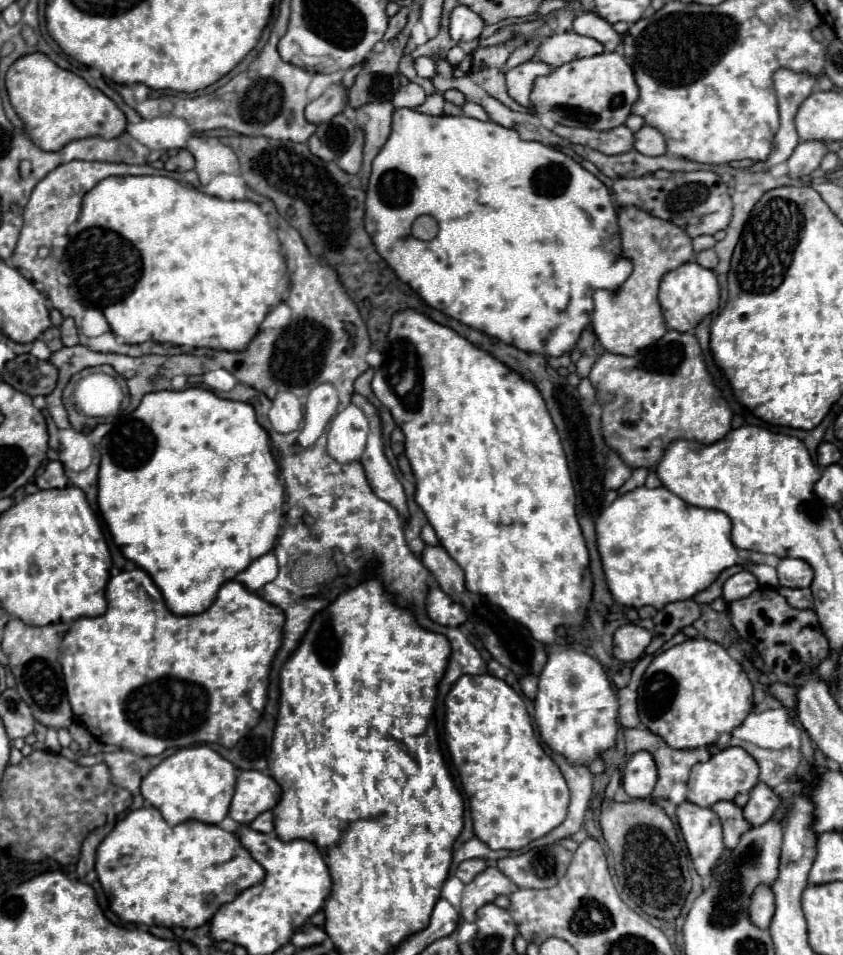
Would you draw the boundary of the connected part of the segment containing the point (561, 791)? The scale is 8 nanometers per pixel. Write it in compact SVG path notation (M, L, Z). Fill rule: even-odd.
M492 674L462 676L456 680L446 696L446 742L454 766L460 772L464 794L470 800L474 832L492 850L520 850L564 822L566 804L570 802L566 780L558 764L544 752L536 738L522 696L504 680Z

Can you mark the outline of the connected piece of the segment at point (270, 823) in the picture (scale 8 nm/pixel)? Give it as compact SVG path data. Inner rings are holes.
M264 812L264 814L260 814L254 822L250 822L248 826L250 826L252 830L258 830L258 832L268 834L268 832L274 830L274 816L272 816L272 812Z

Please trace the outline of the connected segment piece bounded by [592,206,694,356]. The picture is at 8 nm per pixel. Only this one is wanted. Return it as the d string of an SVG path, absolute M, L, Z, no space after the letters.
M620 206L618 224L622 234L624 256L632 260L634 270L618 292L608 292L608 290L594 292L592 328L600 344L608 352L634 356L638 350L658 342L666 334L666 324L658 302L658 286L664 274L692 260L694 250L692 250L692 238L686 234L686 230L674 226L672 222L662 222L652 214L646 214L646 210L638 206Z

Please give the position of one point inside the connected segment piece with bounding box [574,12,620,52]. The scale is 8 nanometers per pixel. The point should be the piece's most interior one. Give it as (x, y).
(588, 24)

